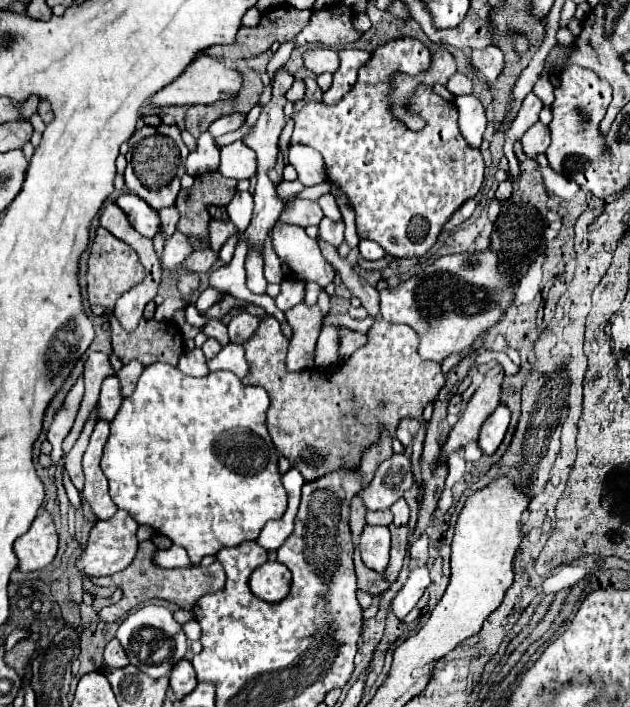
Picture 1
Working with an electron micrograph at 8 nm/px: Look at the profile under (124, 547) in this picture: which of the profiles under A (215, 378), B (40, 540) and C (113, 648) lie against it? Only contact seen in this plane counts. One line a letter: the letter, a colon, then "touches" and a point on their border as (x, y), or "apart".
A: touches (130, 516)
B: apart
C: apart

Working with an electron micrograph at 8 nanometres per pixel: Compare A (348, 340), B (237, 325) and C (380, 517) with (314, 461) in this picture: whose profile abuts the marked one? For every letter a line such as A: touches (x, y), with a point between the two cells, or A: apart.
A: touches (354, 351)
B: touches (253, 331)
C: apart

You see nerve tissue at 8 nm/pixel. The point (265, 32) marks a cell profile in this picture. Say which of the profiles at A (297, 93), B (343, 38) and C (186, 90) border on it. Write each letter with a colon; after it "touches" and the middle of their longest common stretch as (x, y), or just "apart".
A: apart
B: touches (304, 26)
C: touches (212, 56)

